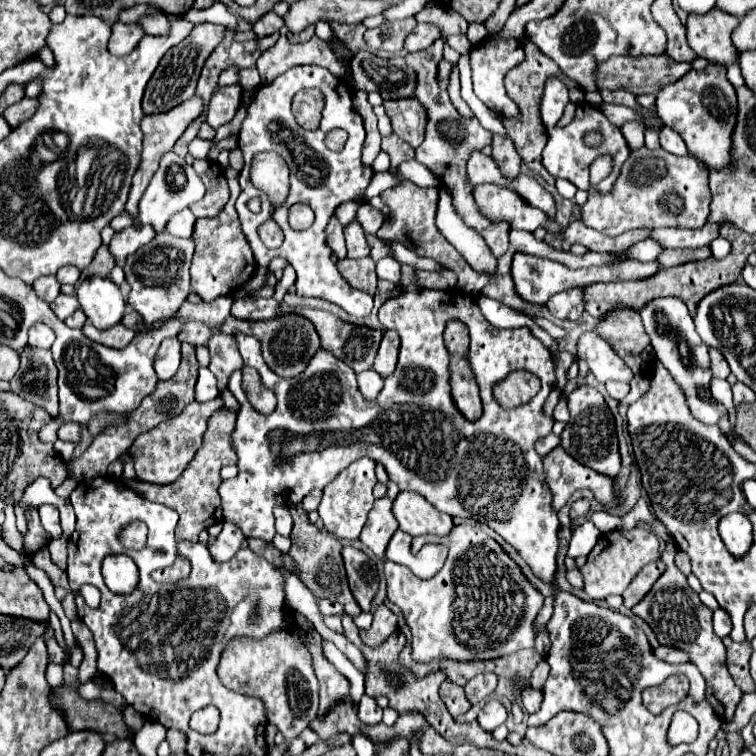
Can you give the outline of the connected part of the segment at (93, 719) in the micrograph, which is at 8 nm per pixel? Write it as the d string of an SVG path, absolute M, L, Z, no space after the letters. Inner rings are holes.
M69 663L63 665L63 673L65 673L65 689L59 689L57 699L59 705L65 711L69 729L73 731L83 731L83 729L91 729L91 731L99 731L99 733L113 733L115 737L127 737L133 739L133 731L123 723L123 715L121 709L113 707L111 703L103 703L103 701L85 701L77 695L75 691L75 679L77 679L77 669ZM93 727L109 727L109 729L93 729Z

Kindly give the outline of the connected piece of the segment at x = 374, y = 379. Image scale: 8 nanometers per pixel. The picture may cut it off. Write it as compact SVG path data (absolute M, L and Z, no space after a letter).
M373 369L359 373L357 381L359 381L359 391L367 401L373 401L383 389L383 379Z

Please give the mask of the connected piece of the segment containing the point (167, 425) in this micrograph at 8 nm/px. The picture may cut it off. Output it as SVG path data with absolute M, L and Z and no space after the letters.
M221 395L215 397L213 401L207 401L207 403L193 401L183 409L181 415L171 417L171 419L159 423L153 431L139 435L135 439L135 443L131 445L131 457L135 463L137 479L147 481L147 483L155 483L155 485L175 483L177 477L185 471L185 467L193 459L193 455L197 453L197 449L201 447L199 441L203 439L203 433L207 429L207 419L213 415L213 411L217 411L221 407L223 407Z

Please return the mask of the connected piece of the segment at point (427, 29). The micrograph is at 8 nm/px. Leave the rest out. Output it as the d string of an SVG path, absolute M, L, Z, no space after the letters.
M421 23L421 25L417 25L413 31L411 31L411 35L405 39L405 45L403 45L403 49L407 51L407 53L413 53L413 51L423 51L423 49L427 49L435 39L439 39L441 35L439 35L439 29L437 27L433 27L433 25L427 25L427 23Z

